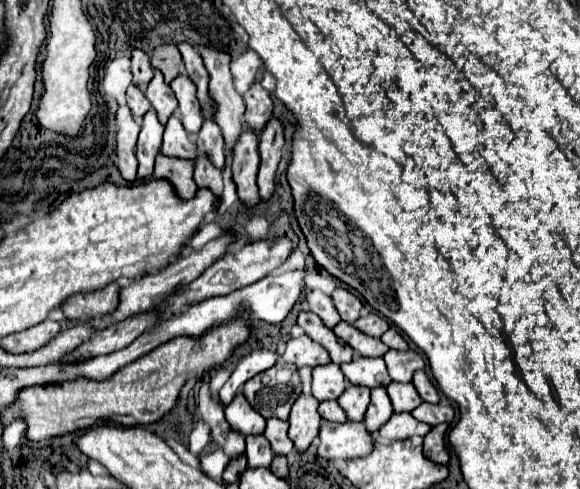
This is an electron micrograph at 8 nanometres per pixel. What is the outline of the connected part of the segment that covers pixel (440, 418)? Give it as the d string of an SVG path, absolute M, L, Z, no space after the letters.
M421 403L413 413L413 417L417 421L423 421L431 427L435 427L439 423L451 423L453 415L455 415L453 407L449 407L449 405L431 405L431 403Z

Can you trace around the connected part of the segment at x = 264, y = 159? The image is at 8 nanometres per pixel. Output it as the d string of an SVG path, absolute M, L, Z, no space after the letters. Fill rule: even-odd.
M271 119L267 123L267 129L263 129L259 137L261 167L257 175L257 187L261 201L269 201L275 191L275 173L281 159L281 147L283 147L283 127L277 119Z

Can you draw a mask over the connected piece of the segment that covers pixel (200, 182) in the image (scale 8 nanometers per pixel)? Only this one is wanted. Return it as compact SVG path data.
M197 157L195 159L195 183L199 189L209 189L215 199L221 197L223 193L223 179L221 179L221 171L215 169L211 165L211 161L207 161L207 157Z

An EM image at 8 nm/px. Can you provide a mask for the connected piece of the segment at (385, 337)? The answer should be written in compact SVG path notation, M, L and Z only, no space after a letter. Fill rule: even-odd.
M391 327L387 333L383 333L383 335L381 335L381 341L383 341L389 349L401 349L401 351L409 349L409 347L407 347L407 341L399 335L399 331L397 331L395 327Z

